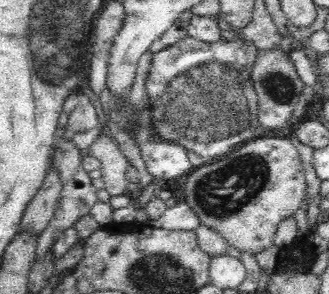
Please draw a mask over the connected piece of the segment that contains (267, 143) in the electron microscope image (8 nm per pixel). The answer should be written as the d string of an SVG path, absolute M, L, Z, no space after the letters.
M258 136L215 160L206 161L204 165L193 168L182 185L184 201L196 213L200 224L216 229L224 235L228 245L238 248L240 252L249 252L255 256L274 246L278 224L286 217L293 216L306 196L307 180L300 154L289 138Z

